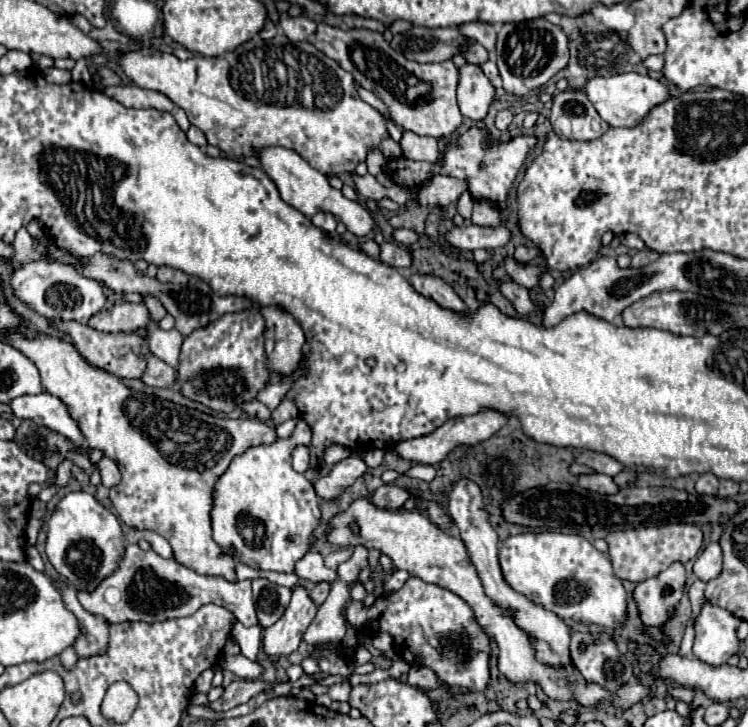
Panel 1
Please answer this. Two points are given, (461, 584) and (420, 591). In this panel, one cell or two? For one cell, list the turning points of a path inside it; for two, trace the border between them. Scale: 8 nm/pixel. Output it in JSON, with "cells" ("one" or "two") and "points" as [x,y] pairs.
{"cells":"two","points":[[412,576],[419,577],[419,579],[433,585],[439,585],[439,587],[448,589],[461,597],[471,607],[477,623],[486,633]]}

